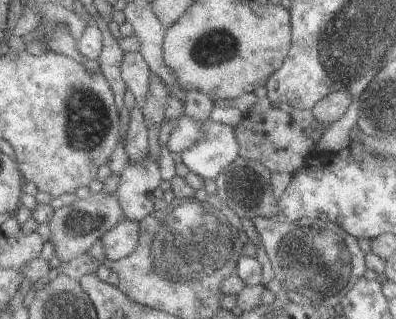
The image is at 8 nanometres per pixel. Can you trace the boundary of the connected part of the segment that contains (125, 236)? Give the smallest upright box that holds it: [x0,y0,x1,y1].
[101,219,139,261]

